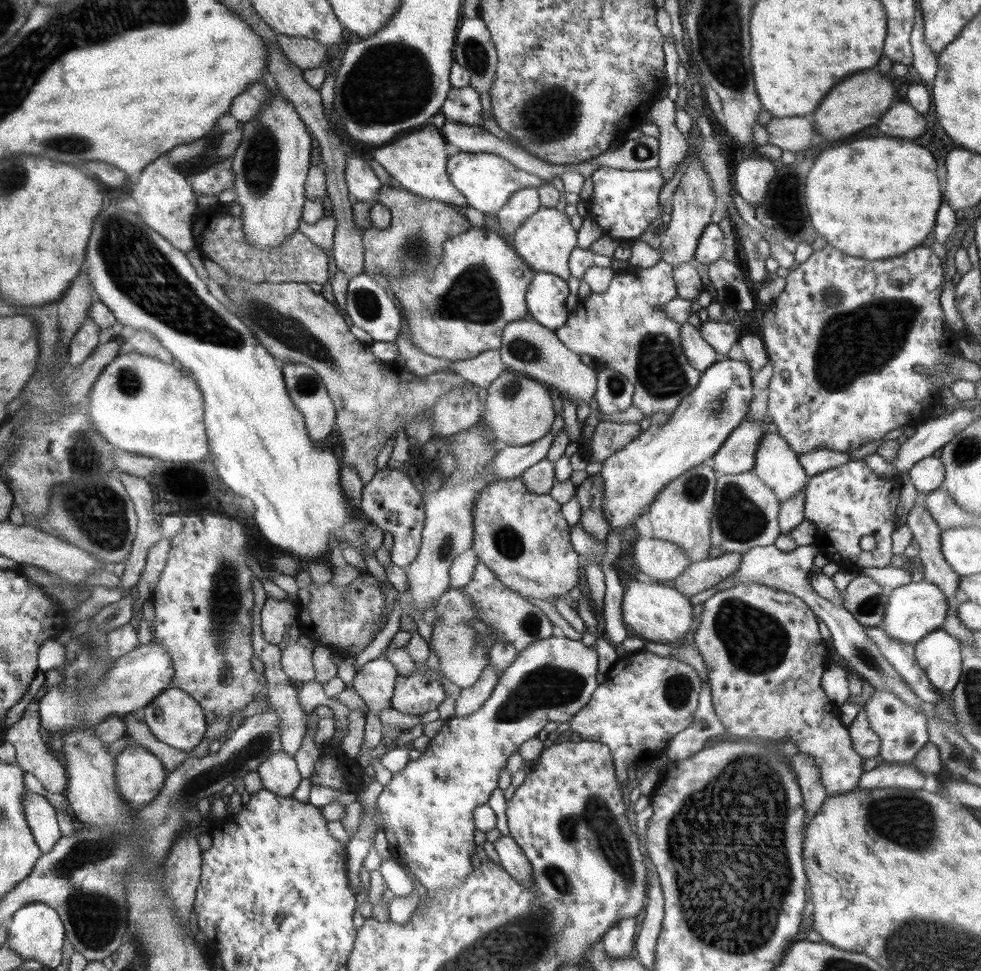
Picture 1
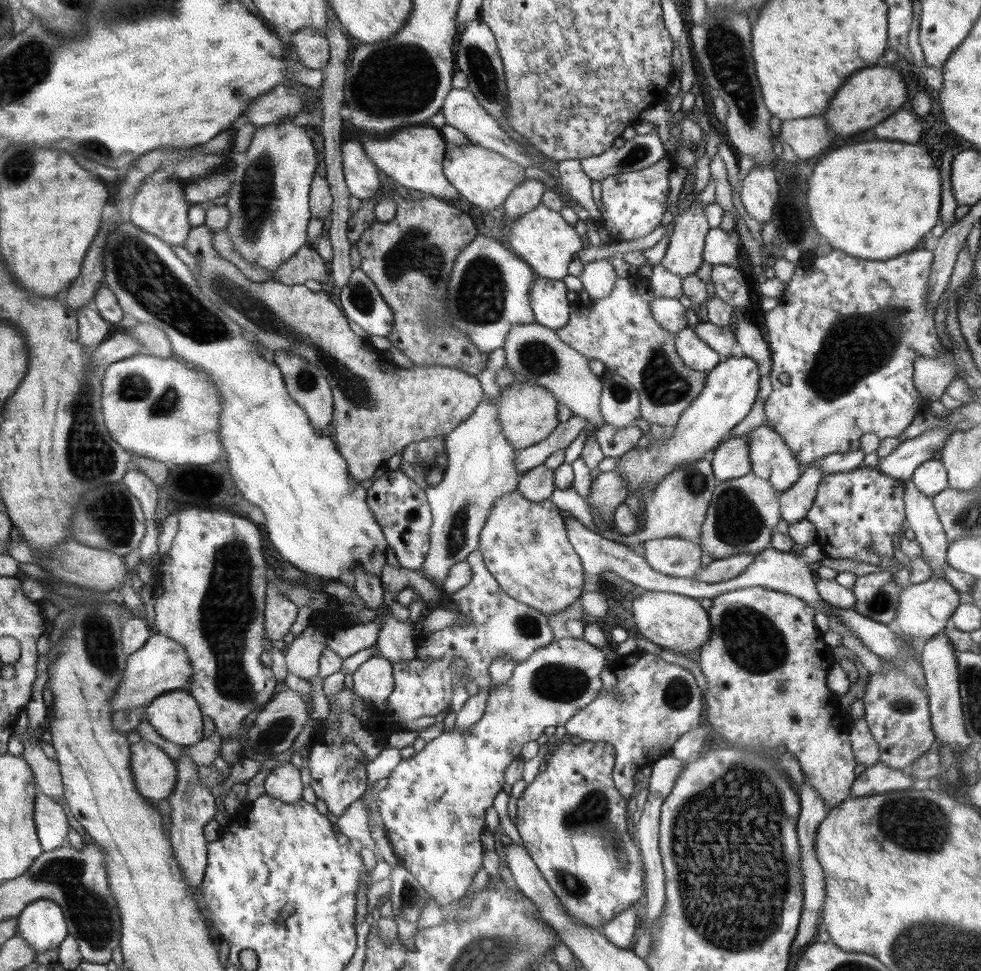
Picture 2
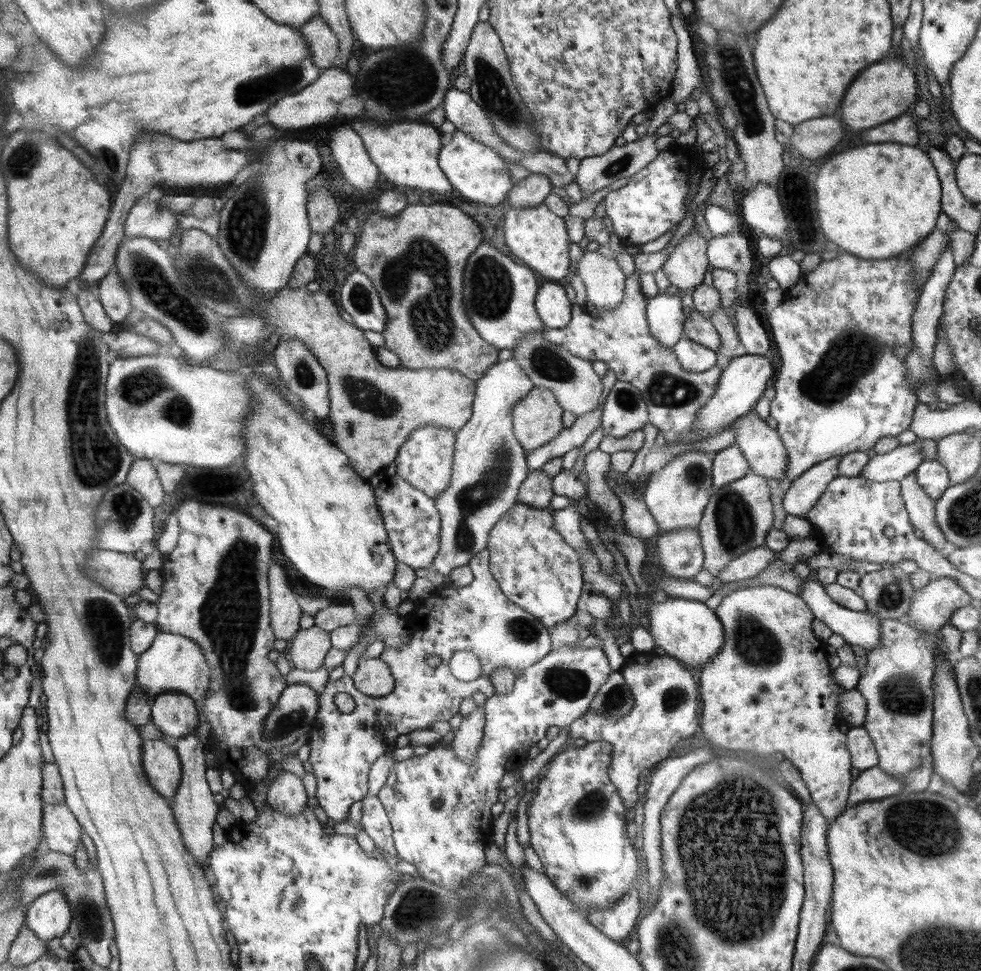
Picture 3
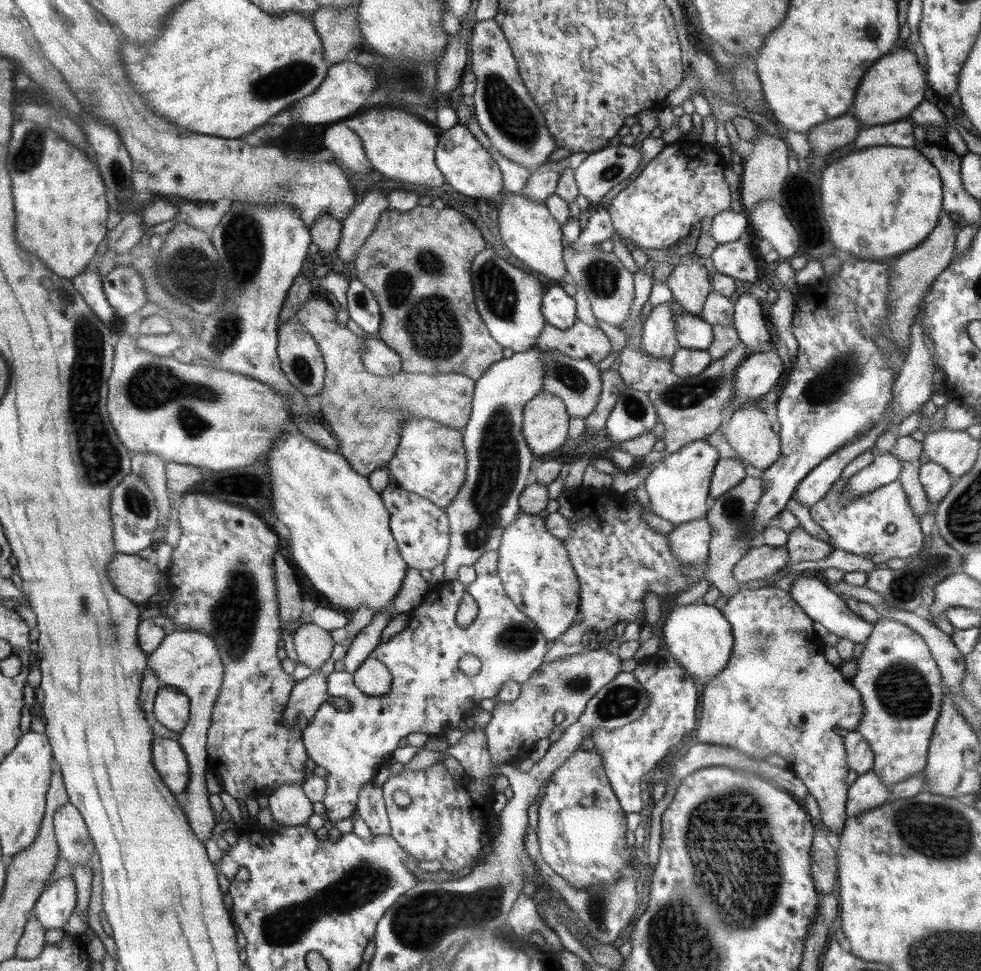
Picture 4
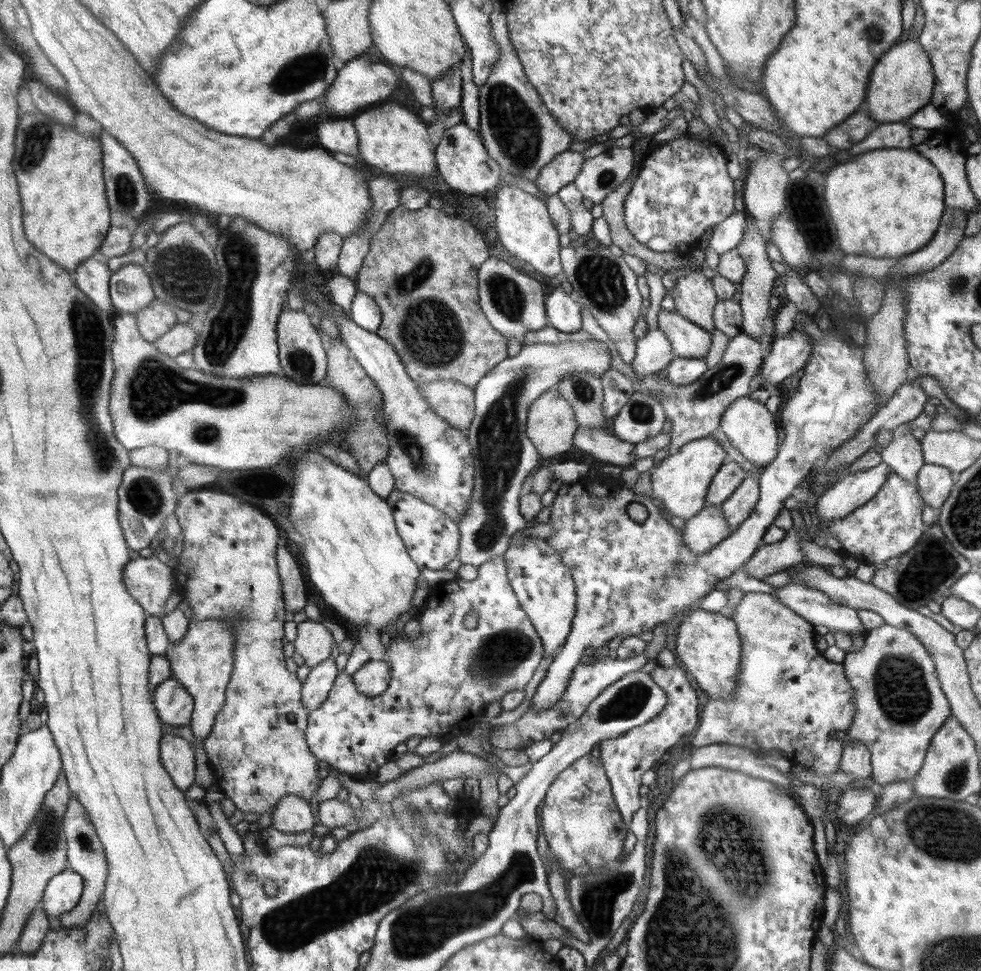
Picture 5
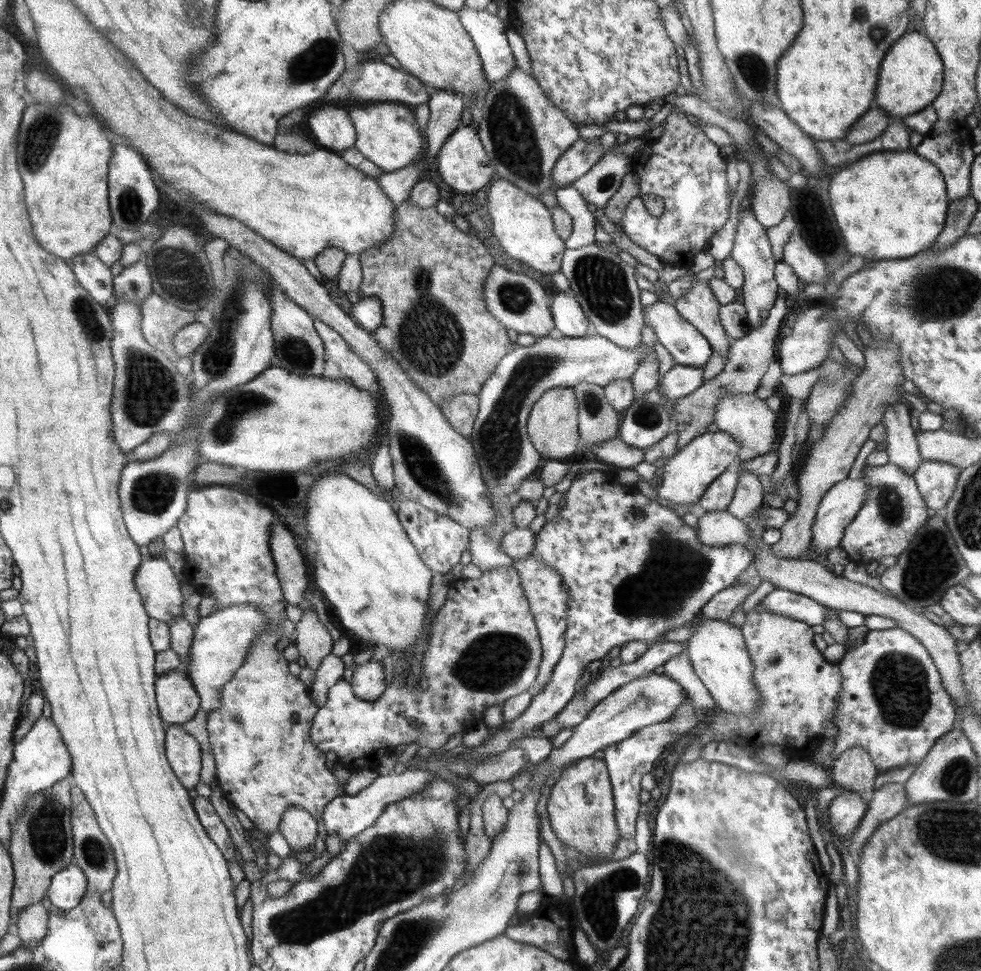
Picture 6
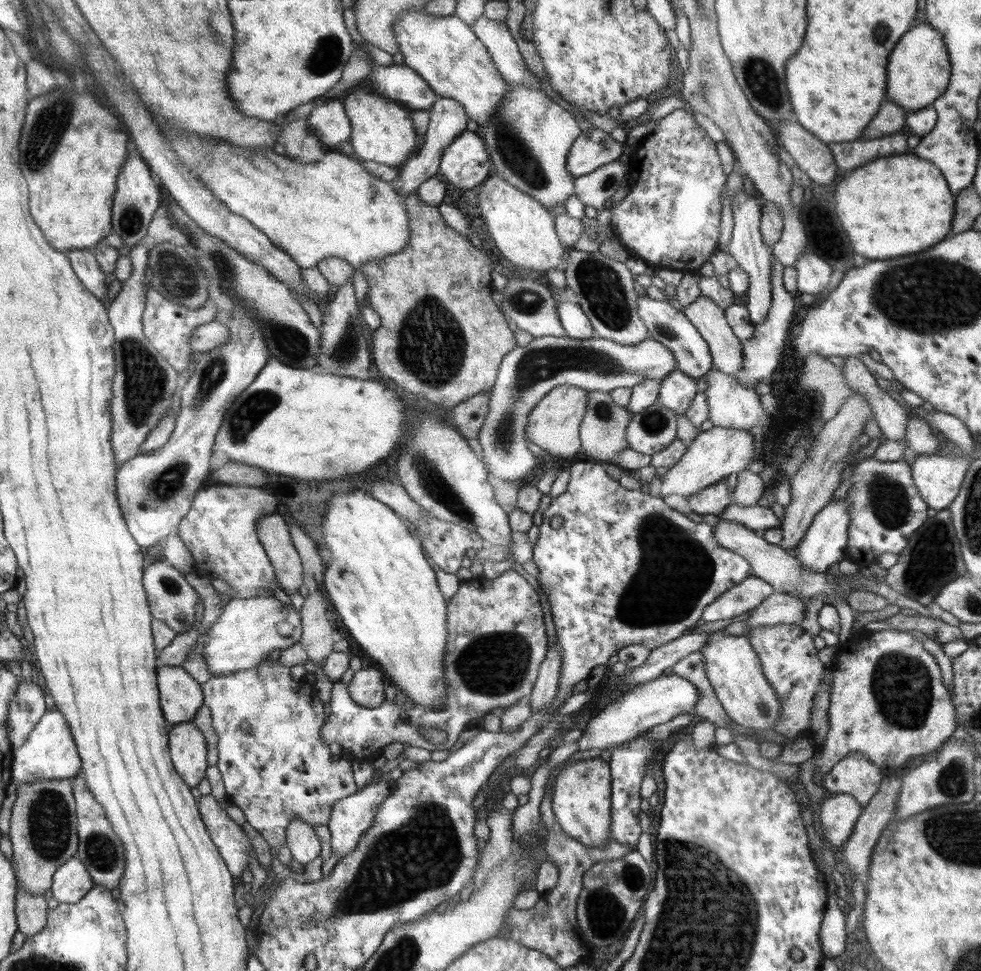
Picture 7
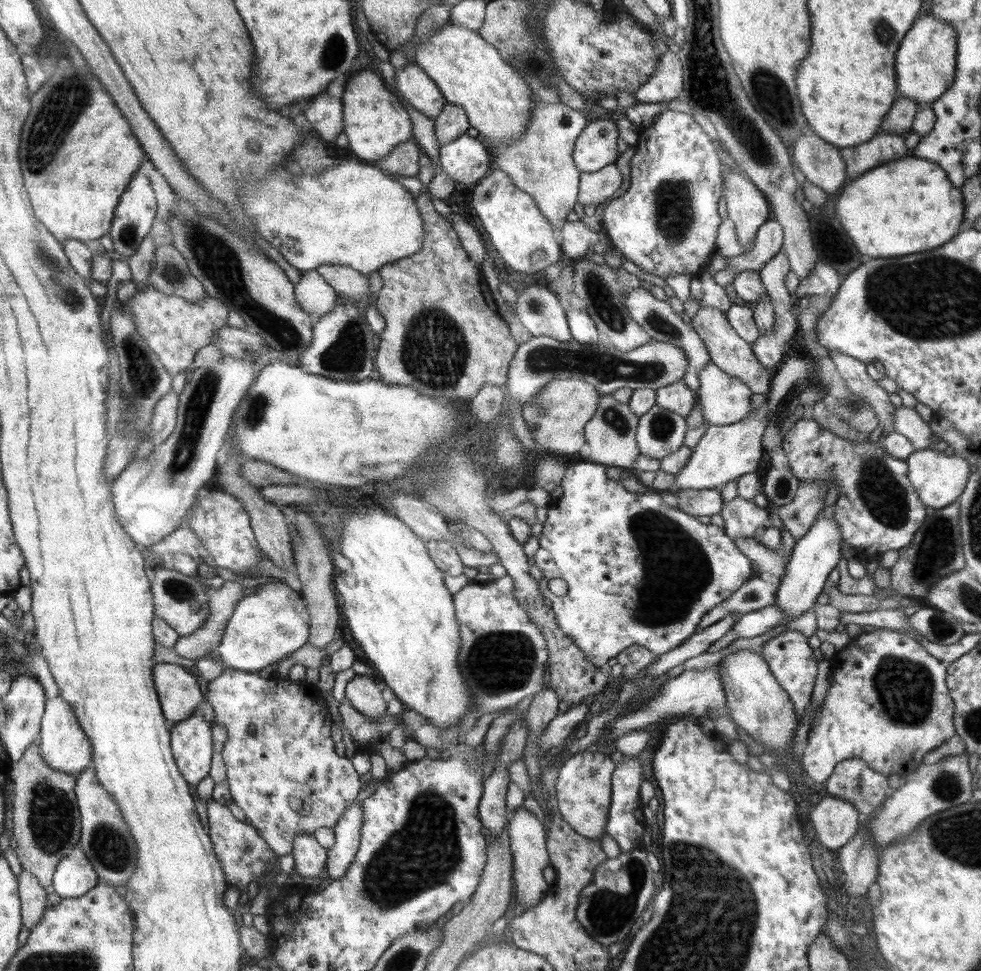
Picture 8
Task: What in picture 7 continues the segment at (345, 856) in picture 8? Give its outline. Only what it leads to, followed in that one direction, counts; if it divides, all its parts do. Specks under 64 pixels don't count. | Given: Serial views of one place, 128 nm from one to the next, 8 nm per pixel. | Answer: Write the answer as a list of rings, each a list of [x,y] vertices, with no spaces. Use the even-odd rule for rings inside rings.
[[[393,780],[373,781],[356,793],[346,796],[332,805],[328,828],[331,834],[332,851],[338,853],[338,860],[350,854],[356,848],[360,837],[372,826],[374,816],[378,812],[378,806],[388,798],[388,794],[394,790]]]

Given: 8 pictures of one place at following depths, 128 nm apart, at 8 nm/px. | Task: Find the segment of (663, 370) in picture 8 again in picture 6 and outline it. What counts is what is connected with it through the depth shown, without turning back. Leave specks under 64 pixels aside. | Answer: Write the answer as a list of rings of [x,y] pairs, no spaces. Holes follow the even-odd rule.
[[[591,332],[587,336],[580,338],[562,336],[560,339],[555,339],[549,335],[537,337],[534,344],[530,346],[519,346],[502,357],[502,360],[500,360],[498,366],[494,369],[492,375],[490,375],[490,378],[486,379],[486,382],[482,385],[480,393],[477,394],[479,398],[479,411],[472,427],[472,435],[468,438],[475,450],[482,480],[484,480],[484,484],[487,486],[489,500],[495,511],[495,518],[489,526],[469,530],[470,545],[468,545],[468,552],[470,552],[470,556],[472,557],[471,564],[480,568],[482,572],[487,572],[496,566],[512,565],[512,558],[508,557],[502,551],[502,547],[500,547],[500,542],[502,542],[506,532],[516,528],[513,508],[503,506],[505,504],[504,498],[518,490],[522,482],[538,468],[538,464],[542,462],[543,457],[534,448],[527,433],[527,420],[532,410],[532,405],[548,389],[573,387],[580,382],[606,386],[606,384],[614,380],[631,379],[634,371],[638,369],[638,363],[648,355],[650,349],[652,348],[641,343],[636,350],[628,350],[628,348],[622,348],[622,346],[610,342],[604,336]]]

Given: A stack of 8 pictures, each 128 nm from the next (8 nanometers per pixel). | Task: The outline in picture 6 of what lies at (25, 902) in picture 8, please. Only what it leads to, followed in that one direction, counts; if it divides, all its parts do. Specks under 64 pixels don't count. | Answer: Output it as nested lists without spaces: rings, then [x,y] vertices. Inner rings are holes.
[[[42,903],[30,904],[18,912],[16,931],[20,936],[21,947],[34,948],[47,932],[48,914]]]

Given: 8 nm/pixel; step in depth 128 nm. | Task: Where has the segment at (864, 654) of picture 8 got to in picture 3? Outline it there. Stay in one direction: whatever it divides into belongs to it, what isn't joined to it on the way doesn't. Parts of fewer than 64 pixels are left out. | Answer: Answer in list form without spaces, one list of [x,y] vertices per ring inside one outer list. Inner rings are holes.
[[[886,618],[879,619],[879,623],[882,647],[867,651],[866,673],[860,675],[856,689],[867,702],[867,714],[863,726],[874,741],[878,755],[877,765],[887,774],[902,777],[906,772],[930,761],[930,744],[933,736],[934,653],[927,646],[924,634],[912,629],[907,622]]]

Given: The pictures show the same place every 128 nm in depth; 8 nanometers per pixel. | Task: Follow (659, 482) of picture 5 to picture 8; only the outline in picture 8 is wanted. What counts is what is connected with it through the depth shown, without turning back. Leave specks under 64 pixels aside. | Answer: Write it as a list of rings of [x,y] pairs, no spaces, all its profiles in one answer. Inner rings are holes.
[[[774,408],[767,414],[753,411],[736,424],[709,425],[706,433],[692,449],[686,465],[676,473],[675,481],[669,491],[720,489],[730,480],[749,472],[757,472],[762,456],[762,434],[766,431],[774,412]]]

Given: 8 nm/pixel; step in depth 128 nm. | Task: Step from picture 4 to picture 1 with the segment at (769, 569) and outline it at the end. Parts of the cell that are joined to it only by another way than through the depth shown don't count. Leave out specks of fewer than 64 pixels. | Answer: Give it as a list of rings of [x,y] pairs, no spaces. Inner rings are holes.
[[[724,553],[718,558],[710,557],[704,561],[690,563],[674,580],[674,588],[689,599],[730,577],[739,568],[740,560],[741,554]]]

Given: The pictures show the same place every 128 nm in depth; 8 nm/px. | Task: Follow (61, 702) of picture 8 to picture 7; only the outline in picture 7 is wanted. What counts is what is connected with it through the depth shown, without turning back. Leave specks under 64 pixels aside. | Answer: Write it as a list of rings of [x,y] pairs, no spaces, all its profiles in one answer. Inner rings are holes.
[[[57,709],[46,710],[36,726],[30,731],[30,736],[26,737],[26,741],[13,750],[11,782],[20,786],[20,784],[37,782],[39,779],[72,780],[80,775],[81,769],[82,760],[80,760],[78,748],[72,740],[72,734],[70,734],[70,728],[68,728],[64,716]]]

